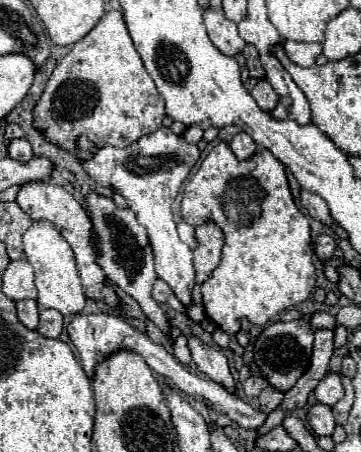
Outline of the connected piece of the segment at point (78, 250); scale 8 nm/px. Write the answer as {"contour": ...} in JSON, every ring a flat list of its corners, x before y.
{"contour":[[28,182,28,184,24,184,18,192,16,202,24,212,30,214,32,220,46,218,46,220,54,222,56,228,62,232,62,236,68,240,68,244,72,246,74,256,76,256,76,266,78,266,78,272,80,272,80,278,82,278,82,288,84,288,86,298,102,300,110,308,118,310,120,308,120,298,114,292,114,288,110,284,106,284,106,274,96,262,96,258,98,258,98,250,96,250,96,244,94,244,96,234,94,234,92,220,90,220,88,212,82,208,82,204,76,202,72,198,72,194,68,194,64,188,52,186,52,184,46,184,46,182]]}

